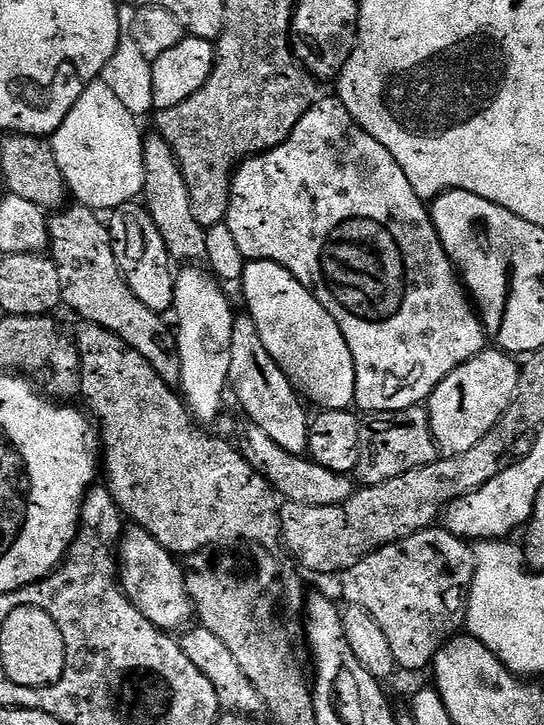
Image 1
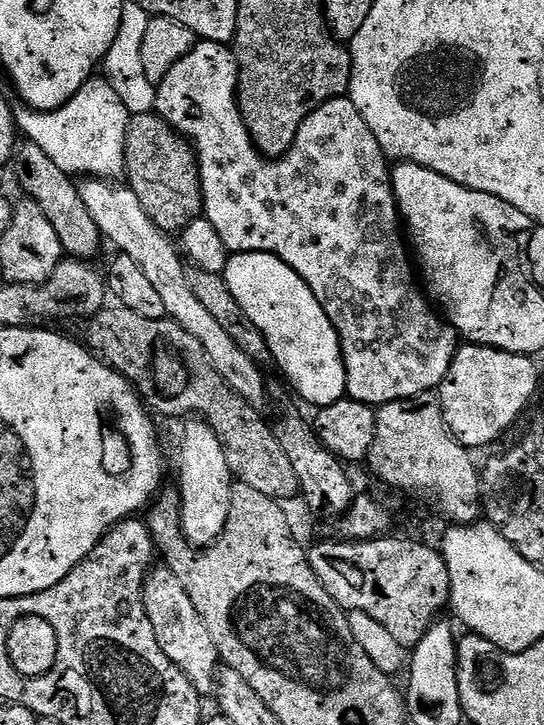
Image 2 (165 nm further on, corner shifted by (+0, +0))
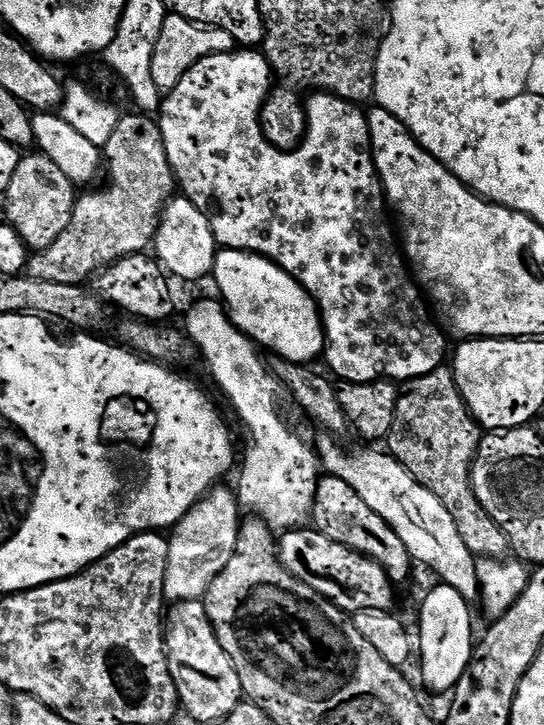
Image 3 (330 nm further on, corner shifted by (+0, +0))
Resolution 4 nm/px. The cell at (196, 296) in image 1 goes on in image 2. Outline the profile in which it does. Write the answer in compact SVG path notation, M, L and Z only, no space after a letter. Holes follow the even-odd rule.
M192 418L184 425L180 432L180 525L189 542L207 546L224 535L224 527L230 518L234 477L226 462L226 450L222 450L222 442L218 442L218 435L207 421Z

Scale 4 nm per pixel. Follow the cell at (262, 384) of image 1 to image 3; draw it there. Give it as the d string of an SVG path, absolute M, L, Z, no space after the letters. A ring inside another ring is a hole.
M324 474L317 479L310 520L316 531L326 538L362 554L375 564L381 564L393 585L400 586L414 569L412 555L406 550L402 538L398 538L391 526L374 514L374 510L370 510L370 506L366 506L366 502L362 502L362 498L358 498L358 494L354 494L354 490L342 482L342 478Z

